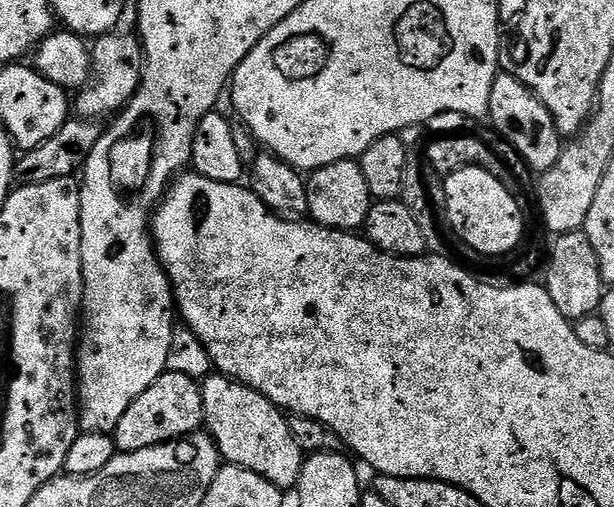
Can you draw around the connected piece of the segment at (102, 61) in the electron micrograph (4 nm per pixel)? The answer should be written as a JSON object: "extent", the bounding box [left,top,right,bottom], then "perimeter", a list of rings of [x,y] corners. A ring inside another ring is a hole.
{"extent":[75,30,145,118],"perimeter":[[[122,30],[106,32],[91,44],[93,75],[91,83],[80,89],[75,100],[75,112],[81,118],[112,117],[120,113],[139,90],[141,76],[145,73],[145,50],[136,35],[128,36]],[[113,112],[113,113],[112,113]]]}

